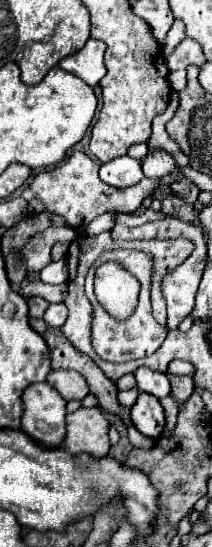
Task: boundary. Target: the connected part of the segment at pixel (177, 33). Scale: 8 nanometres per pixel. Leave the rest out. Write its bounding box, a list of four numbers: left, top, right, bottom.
[162,19,186,57]

